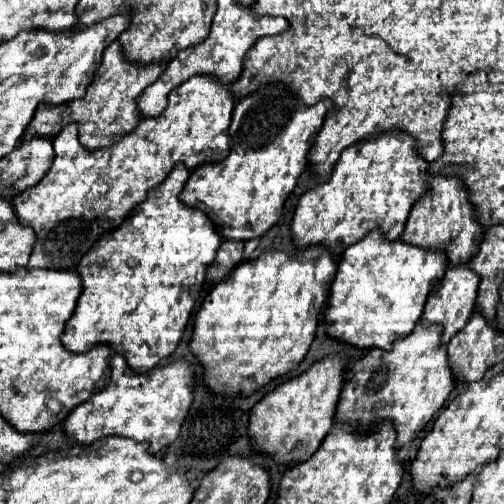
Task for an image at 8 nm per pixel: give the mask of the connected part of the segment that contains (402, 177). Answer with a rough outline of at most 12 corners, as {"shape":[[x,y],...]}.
{"shape":[[400,129],[346,147],[294,243],[398,239],[428,161]]}

